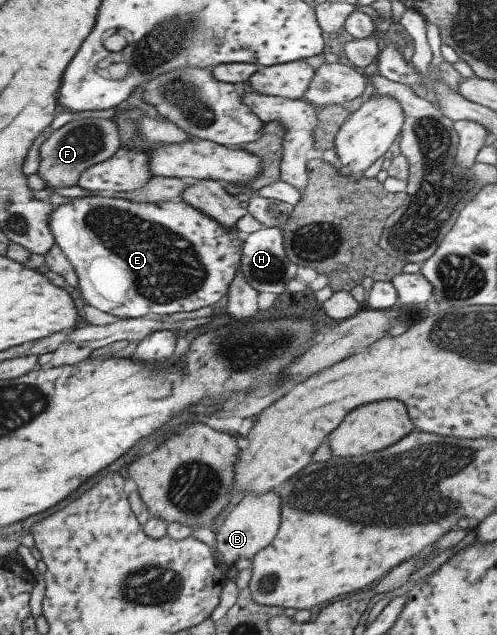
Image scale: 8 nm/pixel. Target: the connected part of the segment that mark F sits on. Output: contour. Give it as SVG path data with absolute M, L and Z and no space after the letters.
M73 118L58 130L49 131L48 137L39 147L40 163L36 173L46 186L72 187L76 185L80 172L106 161L120 145L117 123L104 118Z

